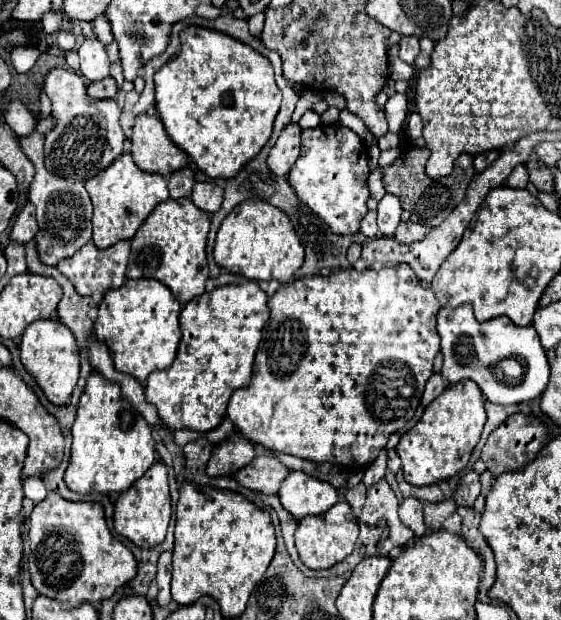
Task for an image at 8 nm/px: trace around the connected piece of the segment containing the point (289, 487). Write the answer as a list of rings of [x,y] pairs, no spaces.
[[[290,472],[280,486],[278,498],[296,520],[308,514],[324,514],[340,500],[334,486],[304,472]]]

